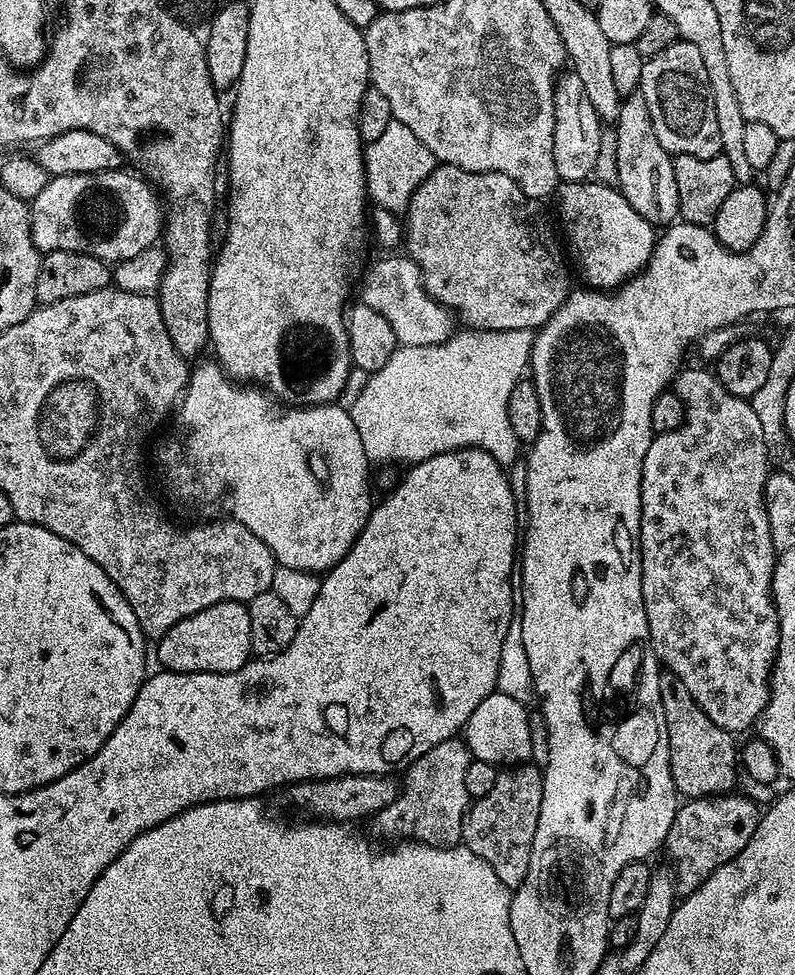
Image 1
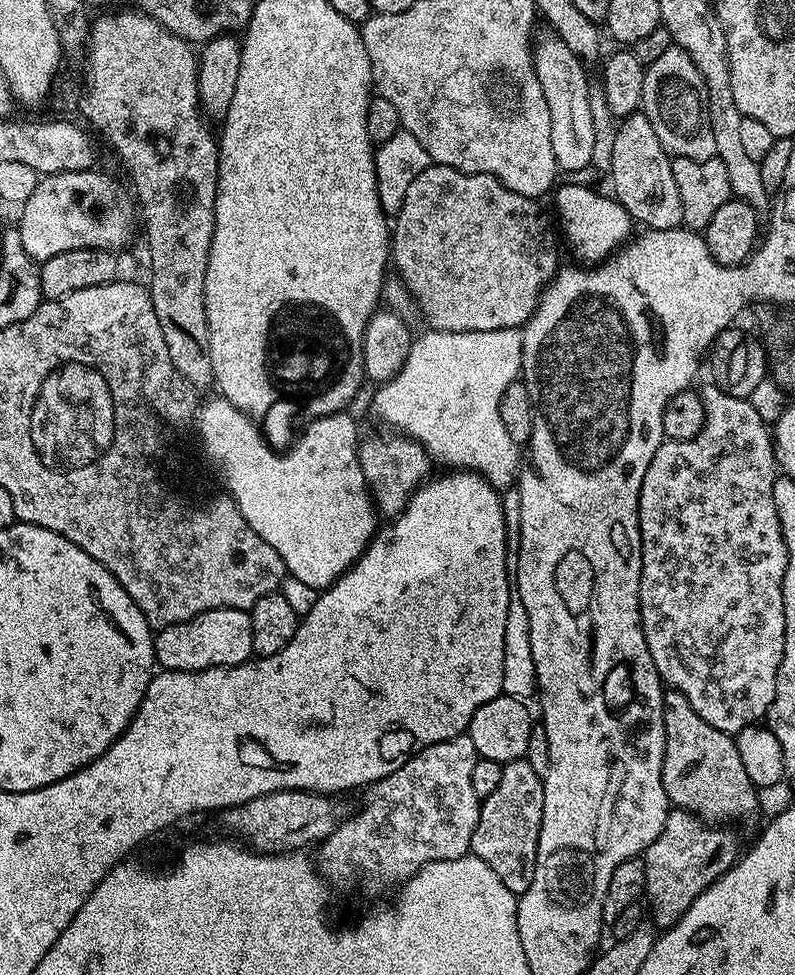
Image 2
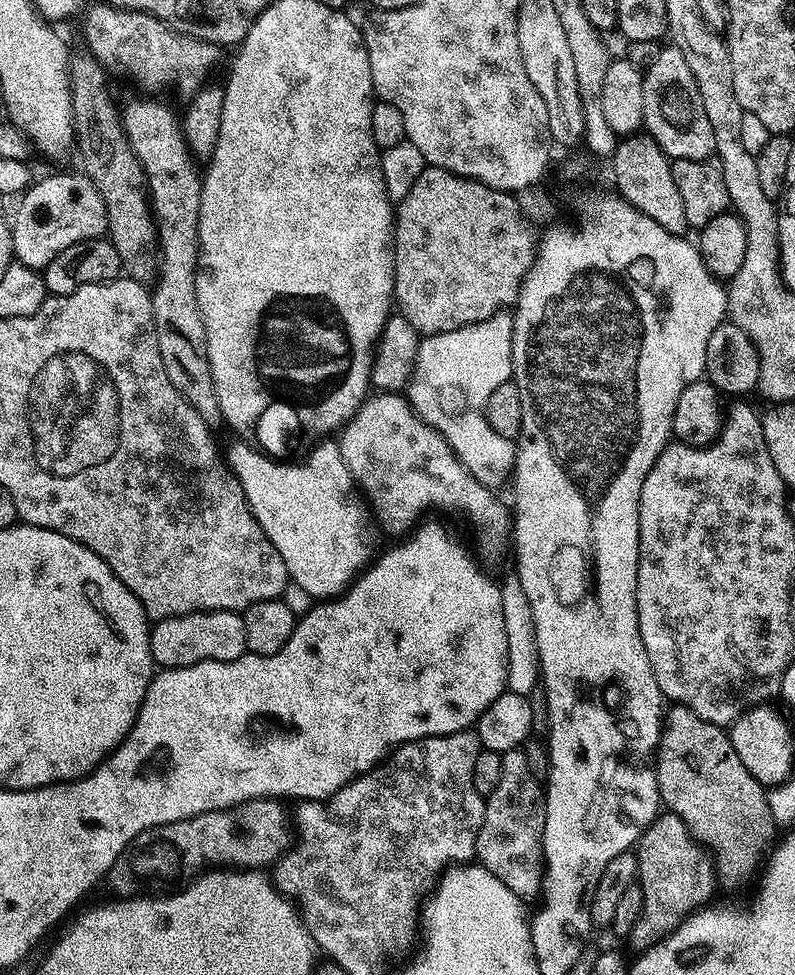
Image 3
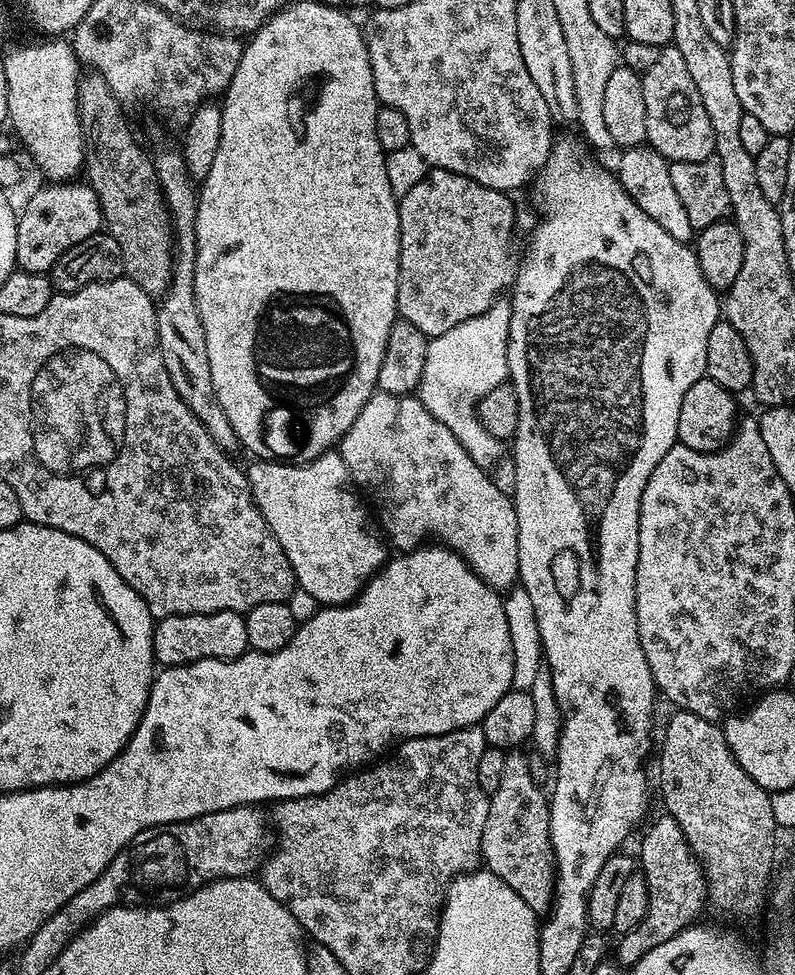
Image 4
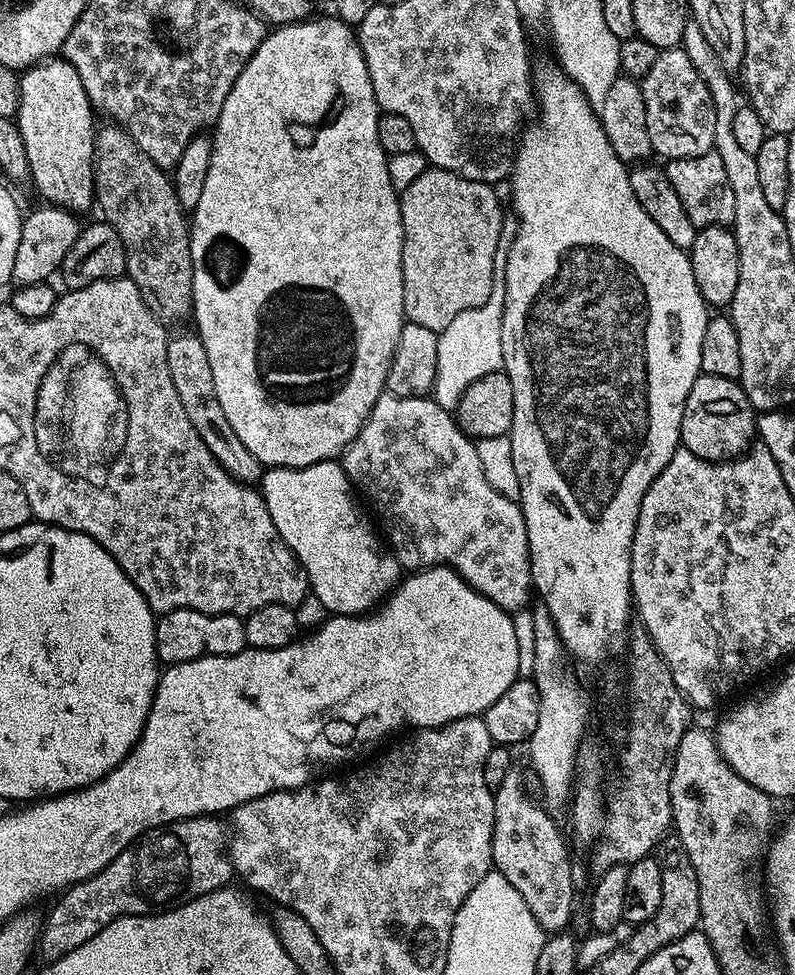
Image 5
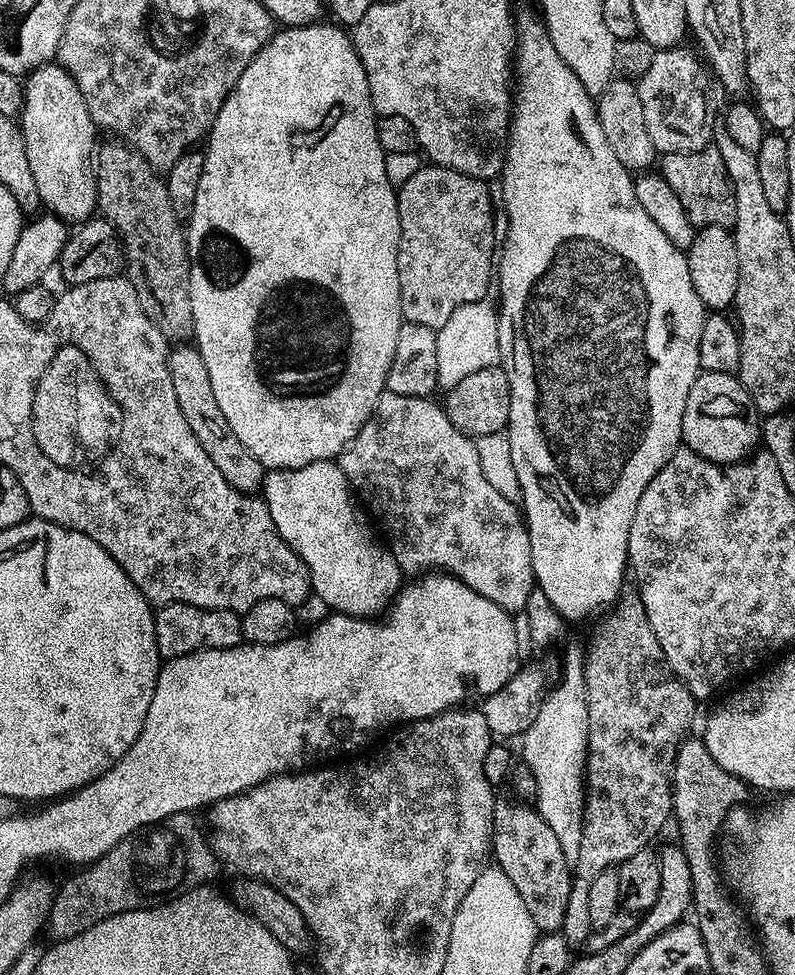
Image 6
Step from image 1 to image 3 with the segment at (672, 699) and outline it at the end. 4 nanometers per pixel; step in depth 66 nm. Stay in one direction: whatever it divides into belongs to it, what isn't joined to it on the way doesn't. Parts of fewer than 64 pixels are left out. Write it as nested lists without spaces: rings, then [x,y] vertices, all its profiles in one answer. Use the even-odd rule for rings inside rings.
[[[672,704],[669,709],[662,716],[660,746],[654,761],[660,803],[667,811],[682,818],[682,822],[686,822],[692,837],[711,849],[719,879],[723,883],[725,880],[728,884],[740,884],[752,871],[755,873],[761,867],[766,853],[778,836],[778,826],[770,814],[765,785],[758,783],[754,774],[746,770],[742,758],[738,758],[738,750],[734,750],[731,735],[721,725],[698,718],[694,710],[681,704]]]

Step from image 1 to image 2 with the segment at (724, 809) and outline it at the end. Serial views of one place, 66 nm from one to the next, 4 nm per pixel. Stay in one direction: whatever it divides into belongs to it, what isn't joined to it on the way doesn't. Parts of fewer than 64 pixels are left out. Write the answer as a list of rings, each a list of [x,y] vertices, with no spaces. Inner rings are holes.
[[[673,807],[669,811],[666,826],[662,826],[662,834],[658,834],[658,838],[654,838],[654,842],[650,842],[650,846],[642,853],[646,870],[644,891],[647,903],[652,903],[651,923],[657,929],[673,928],[682,918],[682,914],[686,914],[686,910],[690,910],[694,898],[698,898],[698,894],[705,892],[723,872],[732,869],[732,865],[741,855],[742,847],[740,848],[735,834],[730,829],[731,827],[728,826],[713,826],[711,823],[701,820],[699,816],[695,816],[693,812],[687,812],[685,808]]]

